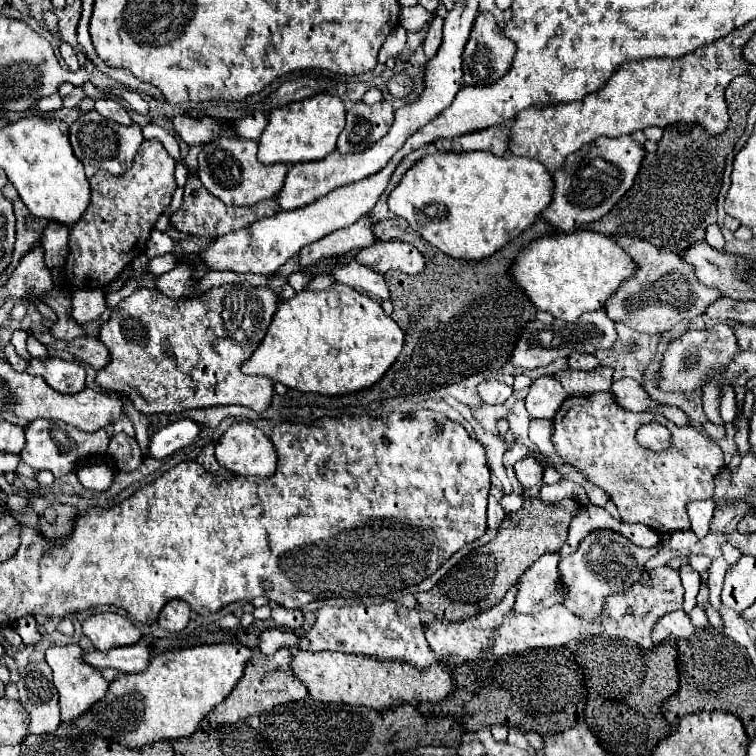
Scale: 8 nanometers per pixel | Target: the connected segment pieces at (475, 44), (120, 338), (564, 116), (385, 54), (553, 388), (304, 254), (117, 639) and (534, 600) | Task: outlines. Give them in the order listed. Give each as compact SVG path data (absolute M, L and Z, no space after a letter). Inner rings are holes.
M478 13L470 39L466 43L464 55L462 55L462 71L464 71L464 85L488 85L498 81L502 75L508 73L512 59L516 53L516 45L502 33L492 13Z
M250 283L220 285L206 291L202 297L170 299L158 289L136 289L130 297L120 301L112 317L100 327L100 339L108 345L112 361L96 375L96 385L124 395L132 405L146 415L152 413L180 413L186 409L206 409L216 405L244 405L262 413L270 407L274 381L264 377L250 377L240 371L240 365L252 357L262 343L266 329L278 309L278 297L272 289L254 287Z
M730 33L680 59L642 59L622 63L602 89L586 95L582 101L518 113L508 137L510 153L538 159L550 173L556 173L570 153L598 137L620 137L642 131L650 125L666 127L678 121L700 123L710 133L722 133L728 125L724 89L736 75L744 75L748 69L746 61L742 61L742 45L748 39L750 33L742 33L742 37Z
M398 27L398 29L394 29L394 33L390 33L390 37L384 41L384 45L382 45L380 53L378 53L378 63L384 65L388 57L396 57L396 55L404 49L404 45L406 45L406 31L404 31L404 27Z
M544 375L532 383L526 397L526 409L530 417L552 419L566 397L568 395L562 389L560 381L554 379L552 375Z
M364 215L348 229L334 231L326 237L318 239L316 243L310 243L308 247L304 247L300 251L300 265L308 267L324 257L342 255L342 253L348 253L350 249L362 249L374 241L376 241L376 237L372 233L372 219L370 219L370 215Z
M96 613L82 621L82 633L92 641L96 649L112 649L122 645L134 645L142 639L142 633L130 619L118 613Z
M558 553L542 555L522 575L522 587L516 593L516 609L520 613L536 613L542 607L550 607L558 601L564 601L558 561Z

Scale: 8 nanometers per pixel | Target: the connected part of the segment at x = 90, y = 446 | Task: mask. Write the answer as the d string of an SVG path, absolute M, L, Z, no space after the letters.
M36 419L30 425L26 425L24 433L26 433L26 445L20 451L20 459L36 471L40 471L40 469L52 471L54 477L72 473L76 469L78 461L104 455L108 449L108 443L110 443L106 429L98 429L98 431L90 433L90 431L80 431L76 427L70 427L62 421L52 421L52 419Z

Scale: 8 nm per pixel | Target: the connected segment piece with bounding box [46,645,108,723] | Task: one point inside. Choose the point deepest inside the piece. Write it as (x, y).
(79, 685)

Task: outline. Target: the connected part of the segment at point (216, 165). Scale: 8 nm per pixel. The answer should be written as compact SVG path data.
M216 137L212 143L206 143L198 155L198 177L202 185L226 205L250 207L262 199L270 199L280 193L288 167L284 163L262 165L256 159L256 153L256 141L238 141L238 137Z

